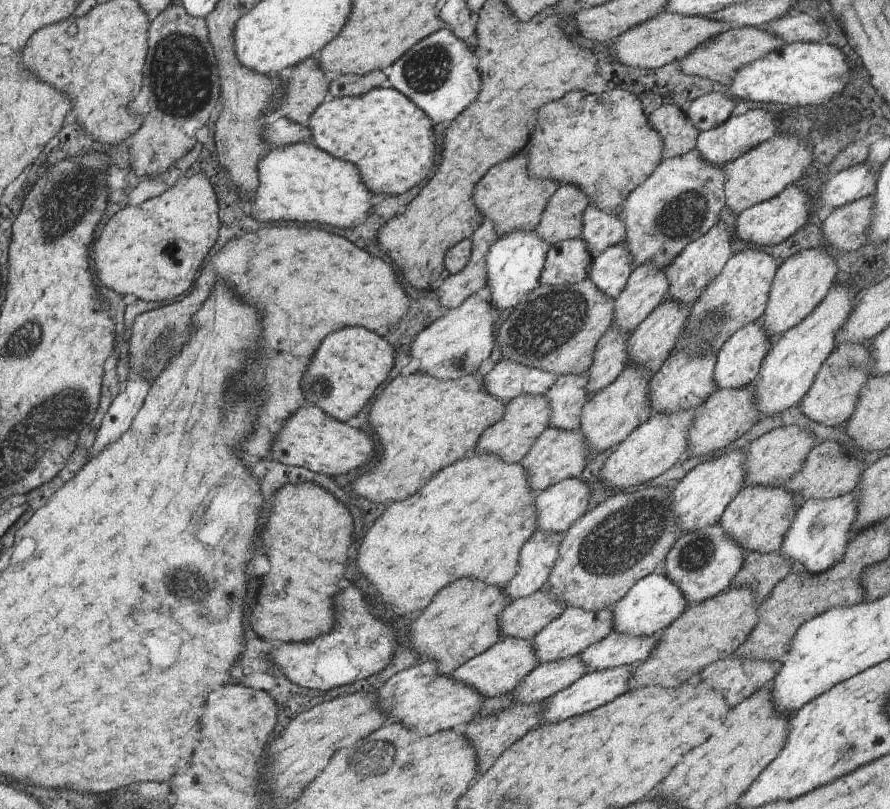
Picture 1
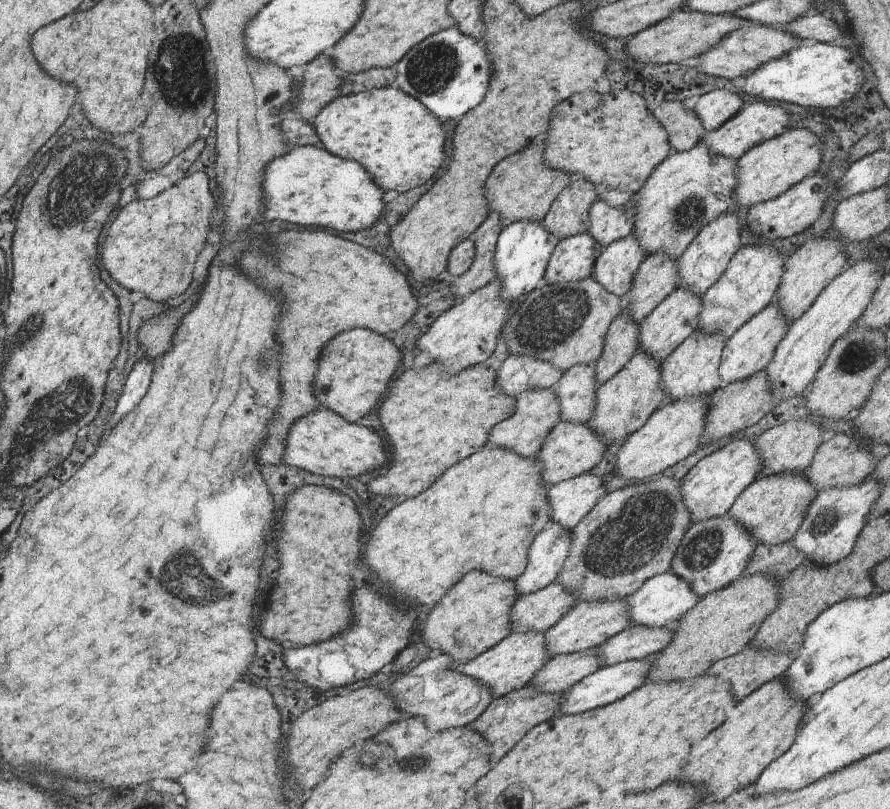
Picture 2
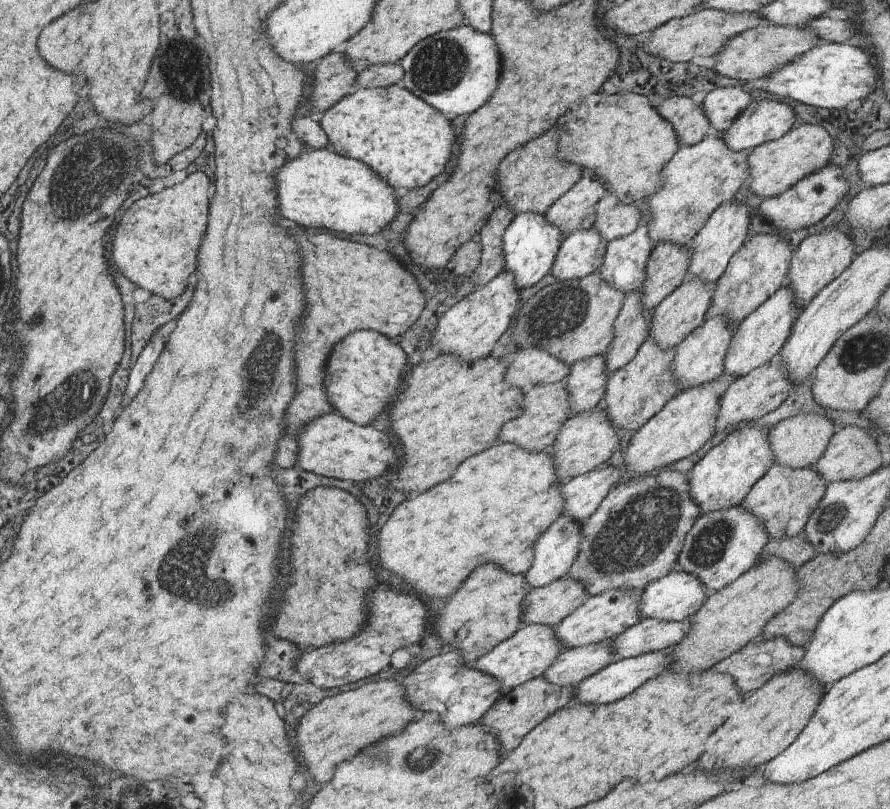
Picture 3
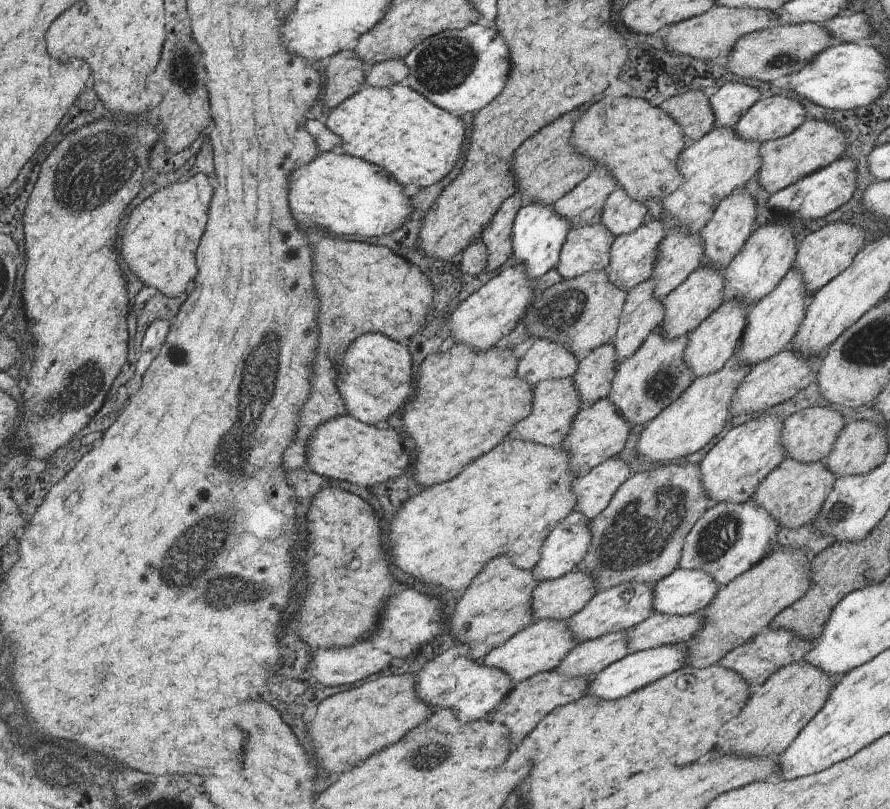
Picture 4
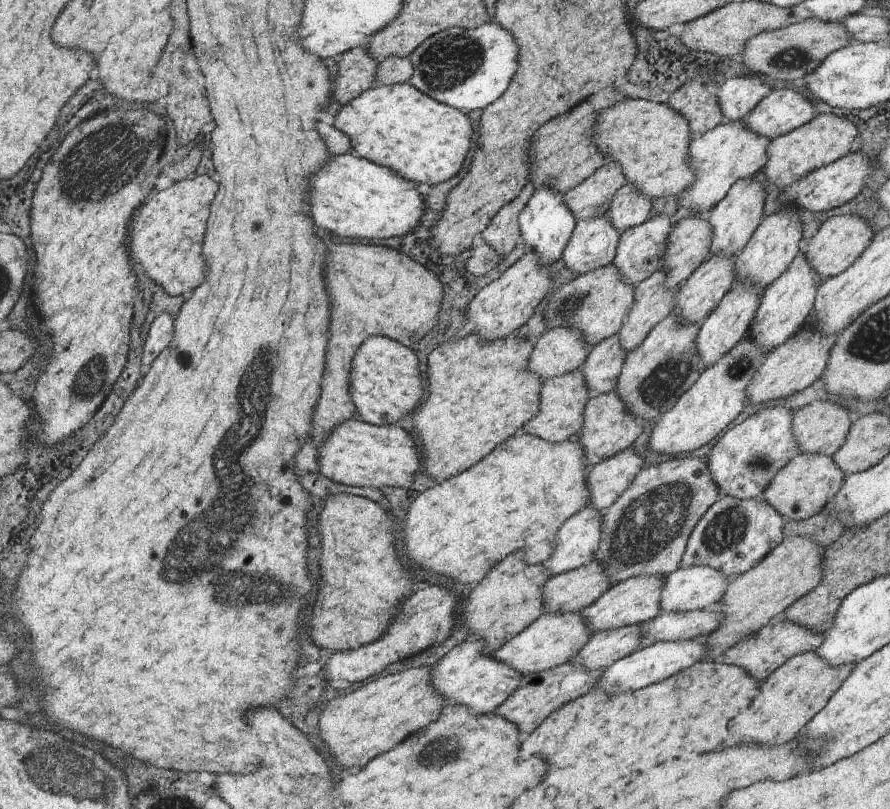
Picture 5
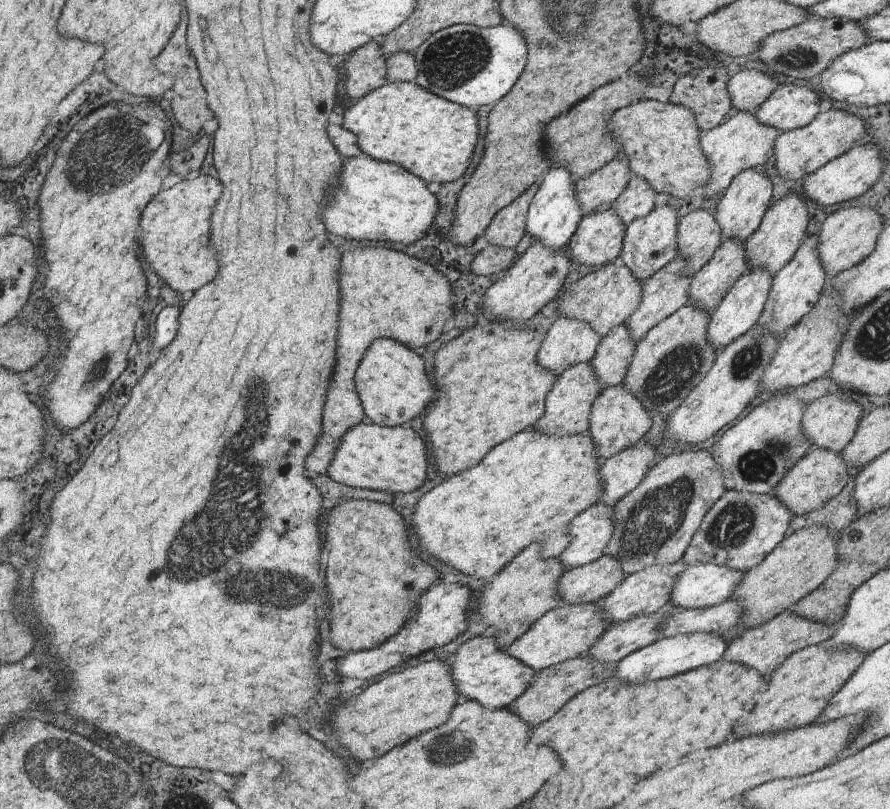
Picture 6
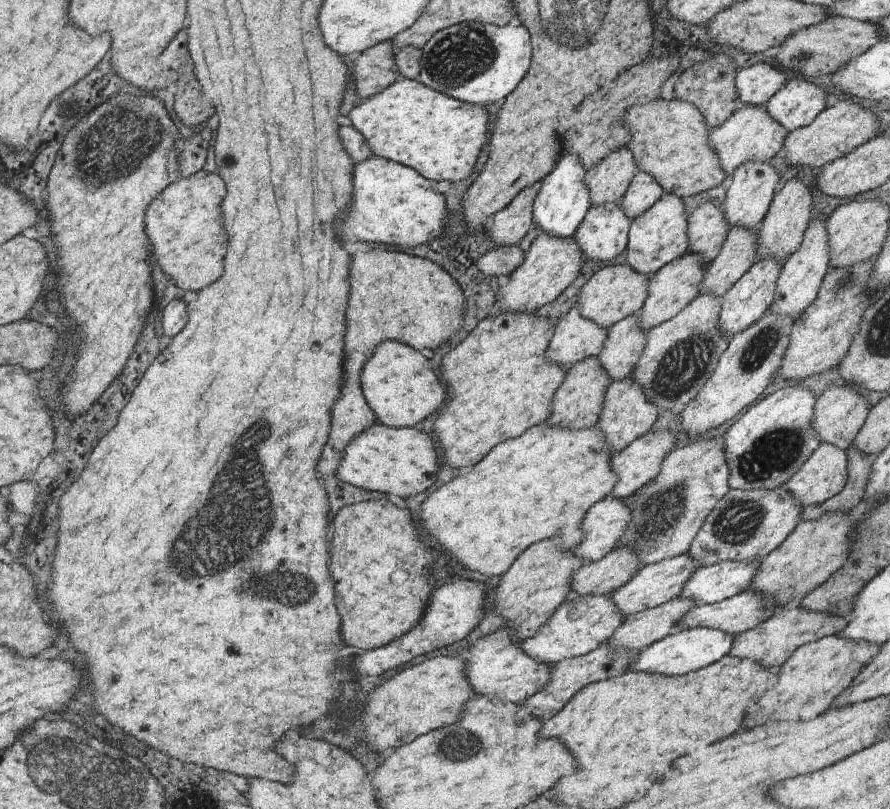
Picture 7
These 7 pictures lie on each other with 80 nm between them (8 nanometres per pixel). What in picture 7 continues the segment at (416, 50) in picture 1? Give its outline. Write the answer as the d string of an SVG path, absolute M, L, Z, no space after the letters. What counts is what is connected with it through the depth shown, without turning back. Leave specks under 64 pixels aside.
M480 21L452 25L432 36L421 51L421 83L464 102L484 106L506 99L528 74L532 60L528 29L516 22L501 27Z

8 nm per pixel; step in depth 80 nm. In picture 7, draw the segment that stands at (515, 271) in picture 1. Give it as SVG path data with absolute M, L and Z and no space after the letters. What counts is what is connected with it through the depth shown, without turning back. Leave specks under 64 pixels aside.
M564 153L552 172L541 181L541 187L533 202L534 226L555 237L568 238L580 226L591 207L589 190L585 183L585 166L574 153Z

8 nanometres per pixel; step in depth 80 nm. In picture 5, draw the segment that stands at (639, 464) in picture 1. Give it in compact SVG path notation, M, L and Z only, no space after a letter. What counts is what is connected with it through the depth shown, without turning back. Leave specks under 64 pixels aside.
M750 332L742 337L734 348L720 357L711 367L708 367L694 385L680 396L676 406L664 412L651 423L651 434L647 448L652 452L666 455L681 456L682 453L694 452L697 448L708 444L716 438L730 422L747 405L747 386L756 376L760 365L766 360L768 352L752 337Z

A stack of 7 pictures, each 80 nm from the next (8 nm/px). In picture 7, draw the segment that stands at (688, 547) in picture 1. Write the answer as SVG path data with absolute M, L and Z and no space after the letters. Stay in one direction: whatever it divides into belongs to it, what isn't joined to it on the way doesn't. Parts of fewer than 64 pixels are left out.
M785 487L772 490L731 488L722 497L722 500L718 501L718 504L700 527L698 534L691 542L688 554L700 559L704 566L731 560L758 562L767 557L773 550L776 550L792 534L798 523L805 520L805 510L803 504L798 499L794 499Z

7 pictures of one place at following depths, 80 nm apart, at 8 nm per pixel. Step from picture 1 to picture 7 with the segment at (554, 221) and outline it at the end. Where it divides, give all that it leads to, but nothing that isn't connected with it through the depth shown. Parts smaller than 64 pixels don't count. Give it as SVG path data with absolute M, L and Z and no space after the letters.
M628 146L611 152L590 167L585 174L585 183L591 206L620 201L638 170L638 163Z

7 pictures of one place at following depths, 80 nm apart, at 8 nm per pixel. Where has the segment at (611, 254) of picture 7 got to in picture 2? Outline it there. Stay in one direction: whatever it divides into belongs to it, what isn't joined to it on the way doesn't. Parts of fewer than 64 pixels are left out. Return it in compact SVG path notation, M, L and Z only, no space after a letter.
M588 231L560 239L544 277L552 283L584 280L592 276L595 260L604 249Z

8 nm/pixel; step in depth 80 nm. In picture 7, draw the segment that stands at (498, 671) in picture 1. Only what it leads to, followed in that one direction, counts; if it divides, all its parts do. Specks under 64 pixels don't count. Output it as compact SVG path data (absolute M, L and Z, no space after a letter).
M612 594L573 595L564 601L543 627L522 642L523 651L533 659L549 664L579 657L606 644L625 618L613 603Z

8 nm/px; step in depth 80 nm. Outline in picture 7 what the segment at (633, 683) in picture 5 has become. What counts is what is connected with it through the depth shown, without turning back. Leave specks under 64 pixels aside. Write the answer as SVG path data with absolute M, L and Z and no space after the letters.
M708 627L676 629L670 635L666 635L663 639L643 649L641 655L633 661L629 670L666 674L666 676L694 672L694 670L700 670L708 664L714 664L723 656L728 655L734 639L735 637L730 633Z

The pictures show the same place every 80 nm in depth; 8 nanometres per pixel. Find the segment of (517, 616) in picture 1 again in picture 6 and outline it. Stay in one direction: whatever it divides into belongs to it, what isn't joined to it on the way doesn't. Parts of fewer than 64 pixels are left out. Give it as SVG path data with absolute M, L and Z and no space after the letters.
M609 552L591 563L572 567L559 580L562 603L596 603L626 578L621 560Z

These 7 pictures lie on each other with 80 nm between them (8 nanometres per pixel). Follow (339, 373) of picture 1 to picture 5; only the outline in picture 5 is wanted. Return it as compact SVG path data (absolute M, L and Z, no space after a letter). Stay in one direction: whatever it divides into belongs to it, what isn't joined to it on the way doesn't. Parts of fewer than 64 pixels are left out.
M370 336L356 352L351 365L350 392L355 402L356 416L377 426L396 424L422 401L424 382L416 354L406 345L386 336Z

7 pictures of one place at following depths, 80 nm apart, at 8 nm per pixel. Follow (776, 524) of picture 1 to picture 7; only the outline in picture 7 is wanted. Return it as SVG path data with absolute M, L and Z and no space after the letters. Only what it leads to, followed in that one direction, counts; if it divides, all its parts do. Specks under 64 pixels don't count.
M820 443L816 452L804 461L800 470L791 476L784 487L794 499L798 499L803 504L805 509L818 509L818 505L822 505L823 502L844 490L849 479L848 459L844 449L838 448L835 444Z

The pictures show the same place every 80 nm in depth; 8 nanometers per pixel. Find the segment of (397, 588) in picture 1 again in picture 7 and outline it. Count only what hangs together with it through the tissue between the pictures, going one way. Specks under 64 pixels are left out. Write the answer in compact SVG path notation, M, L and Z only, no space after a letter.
M544 421L543 423L534 425L532 428L528 428L523 435L505 440L498 446L500 448L496 448L496 452L492 452L492 456L486 456L480 464L476 464L476 468L463 470L460 476L455 477L435 492L432 492L424 501L422 505L422 516L420 516L422 522L424 522L424 528L428 530L428 534L433 536L443 549L446 549L449 553L452 552L454 556L458 556L458 560L464 566L468 566L470 570L476 570L476 572L480 572L484 576L503 575L512 566L512 563L523 554L526 548L531 544L546 539L559 537L563 542L563 546L566 546L566 548L575 548L585 538L585 532L581 527L581 520L584 518L584 515L588 512L589 508L592 508L593 504L611 495L612 489L617 483L617 474L611 467L611 458L614 454L609 449L609 444L605 439L602 429L596 426L583 429L569 429L566 427L551 427Z

